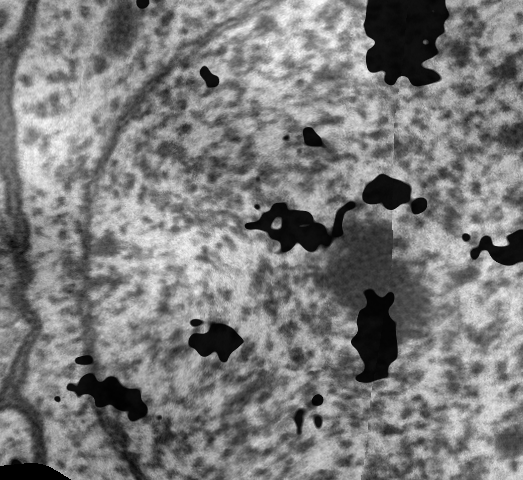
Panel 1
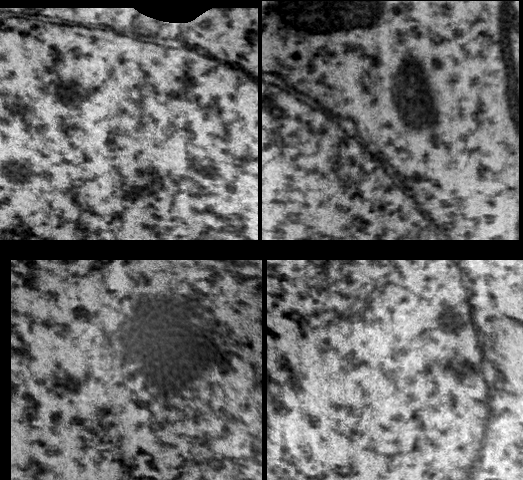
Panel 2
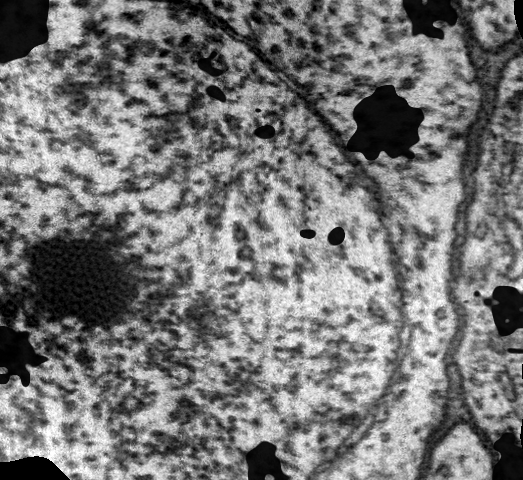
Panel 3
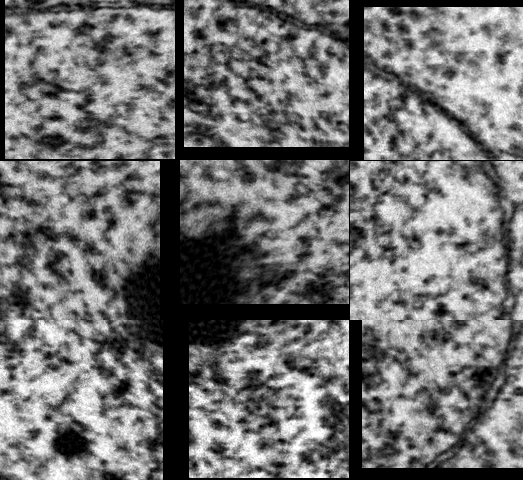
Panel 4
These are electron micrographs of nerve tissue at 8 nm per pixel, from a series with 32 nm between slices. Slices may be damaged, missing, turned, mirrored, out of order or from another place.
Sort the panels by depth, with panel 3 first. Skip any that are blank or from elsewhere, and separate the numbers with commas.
3, 4, 1, 2

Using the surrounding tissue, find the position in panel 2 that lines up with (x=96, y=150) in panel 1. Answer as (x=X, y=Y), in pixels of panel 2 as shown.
(x=434, y=210)

